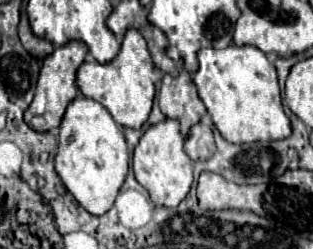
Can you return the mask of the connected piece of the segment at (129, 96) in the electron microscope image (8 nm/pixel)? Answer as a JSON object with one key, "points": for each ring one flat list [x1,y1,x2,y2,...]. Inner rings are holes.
{"points":[[128,29,122,41,122,49,112,61,108,63,84,61,78,67,76,85,82,95,102,103,118,125,140,129,148,121,148,115,150,115,154,102,154,93,156,93,152,73,154,73,154,63,148,53,144,37,140,35,138,29]]}

